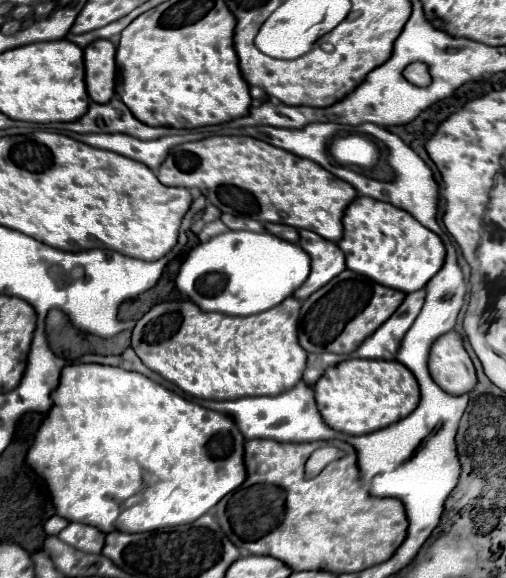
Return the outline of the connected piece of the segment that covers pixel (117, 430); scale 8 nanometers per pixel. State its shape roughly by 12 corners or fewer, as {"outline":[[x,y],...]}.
{"outline":[[62,370],[26,454],[58,516],[190,524],[246,480],[228,416]]}

